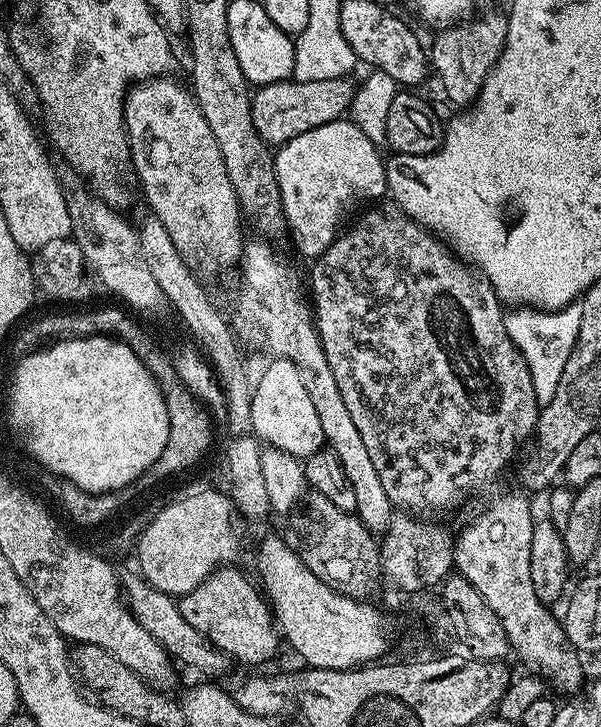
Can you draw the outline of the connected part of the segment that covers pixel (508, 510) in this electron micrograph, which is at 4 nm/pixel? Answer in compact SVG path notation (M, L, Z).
M504 492L494 497L488 508L482 509L461 530L460 537L457 535L454 540L452 563L455 571L486 598L486 606L498 615L505 627L509 649L527 667L525 669L532 674L545 671L550 684L572 696L583 689L583 657L570 643L559 617L551 613L549 605L541 602L534 590L530 578L534 515L528 509L529 497L520 492Z

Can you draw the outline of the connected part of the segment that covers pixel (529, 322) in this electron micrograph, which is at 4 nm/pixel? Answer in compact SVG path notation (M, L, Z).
M576 302L555 310L516 306L504 313L506 334L510 334L514 346L520 349L530 370L530 382L534 382L536 400L541 406L548 404L558 391L558 382L562 382L562 370L566 370L566 362L576 345L581 322L582 310Z

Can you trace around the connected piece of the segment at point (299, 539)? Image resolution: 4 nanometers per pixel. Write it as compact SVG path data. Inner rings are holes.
M312 492L303 497L302 507L292 518L290 543L300 555L300 561L326 586L341 592L343 596L361 602L372 598L376 587L382 584L380 544L359 516L338 510L330 498L321 492Z

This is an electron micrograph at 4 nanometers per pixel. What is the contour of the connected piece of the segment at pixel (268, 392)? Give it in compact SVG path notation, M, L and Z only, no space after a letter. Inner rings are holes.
M269 359L260 381L255 381L253 390L253 430L269 449L285 452L299 458L307 458L325 447L326 441L322 434L322 422L318 422L318 410L314 410L314 402L310 394L306 394L306 386L302 383L302 374L298 374L298 366L289 360Z

